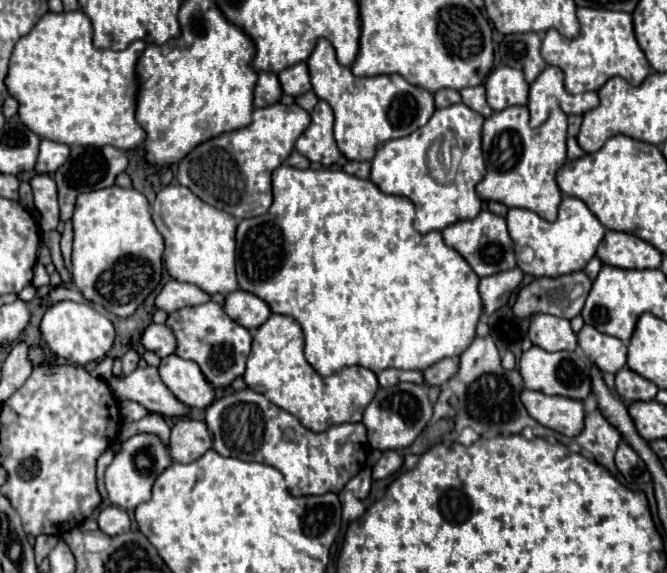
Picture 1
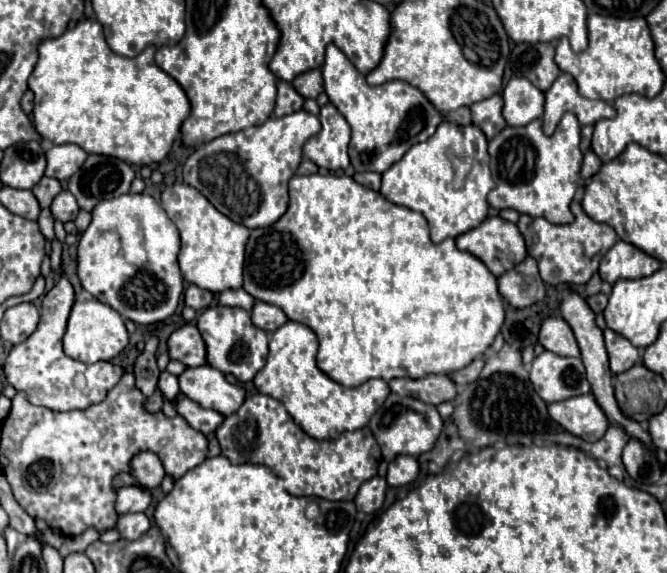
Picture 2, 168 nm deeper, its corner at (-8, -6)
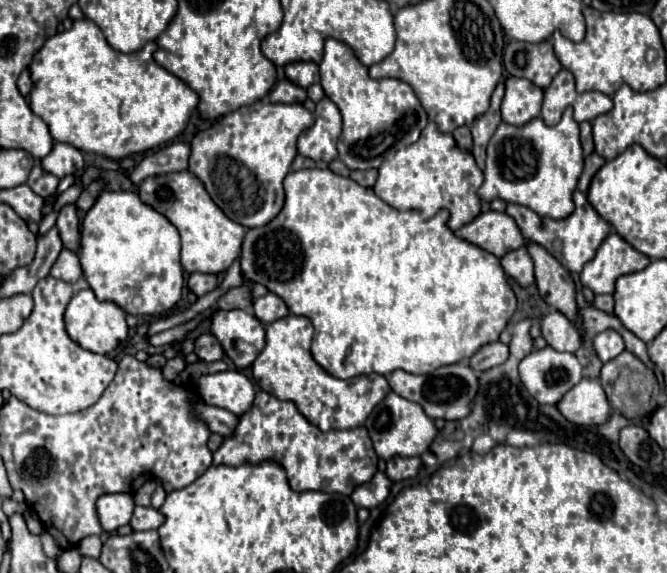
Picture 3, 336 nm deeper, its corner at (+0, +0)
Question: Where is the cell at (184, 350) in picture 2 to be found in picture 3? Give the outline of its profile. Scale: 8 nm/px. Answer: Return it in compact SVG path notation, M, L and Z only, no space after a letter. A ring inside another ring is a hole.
M202 334L194 340L194 354L204 362L216 362L224 358L222 346L218 344L218 340L212 334Z

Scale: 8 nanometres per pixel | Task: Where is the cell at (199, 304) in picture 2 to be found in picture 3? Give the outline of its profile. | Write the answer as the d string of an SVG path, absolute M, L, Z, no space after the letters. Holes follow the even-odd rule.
M194 272L190 274L188 278L188 290L192 290L196 296L204 296L206 292L214 290L218 284L218 278L214 274L200 274L200 272Z

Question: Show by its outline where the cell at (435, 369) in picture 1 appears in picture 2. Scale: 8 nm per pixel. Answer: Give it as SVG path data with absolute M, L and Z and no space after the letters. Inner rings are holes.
M476 358L476 360L472 360L466 368L454 372L454 374L452 374L452 380L454 380L458 386L466 386L466 384L474 382L474 380L480 376L482 368L484 368L484 358Z

